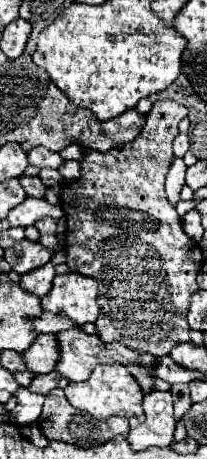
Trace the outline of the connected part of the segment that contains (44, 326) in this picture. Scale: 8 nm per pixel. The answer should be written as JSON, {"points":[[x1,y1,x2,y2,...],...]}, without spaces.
{"points":[[44,311,44,315,40,319,36,319,34,327,36,327,38,333,54,333,56,335,56,333,62,333,66,329,76,329,78,325,72,323,68,317,62,317,62,315,54,315,54,313,46,313]]}

